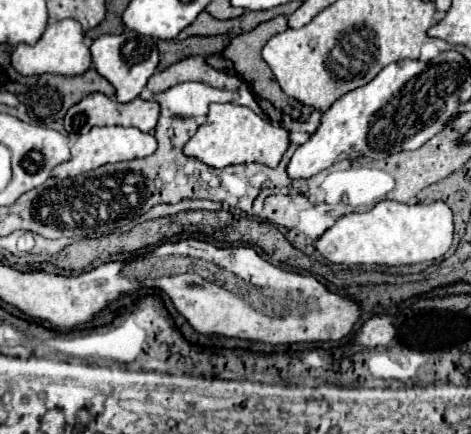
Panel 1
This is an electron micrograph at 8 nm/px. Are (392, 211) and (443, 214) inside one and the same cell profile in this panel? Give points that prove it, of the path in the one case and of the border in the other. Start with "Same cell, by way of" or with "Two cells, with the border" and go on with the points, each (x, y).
Same cell, by way of (418, 224)

